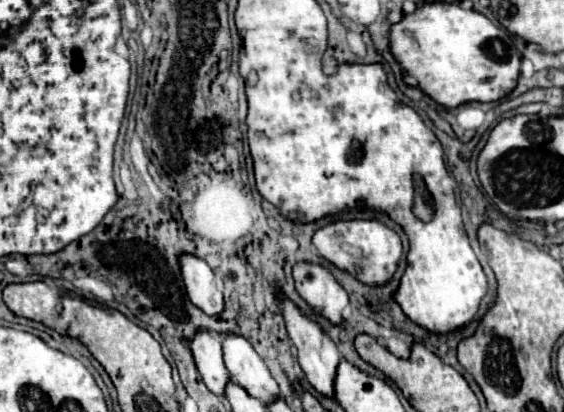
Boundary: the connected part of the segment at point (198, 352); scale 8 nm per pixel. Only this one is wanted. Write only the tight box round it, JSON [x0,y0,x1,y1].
[191,330,231,396]

